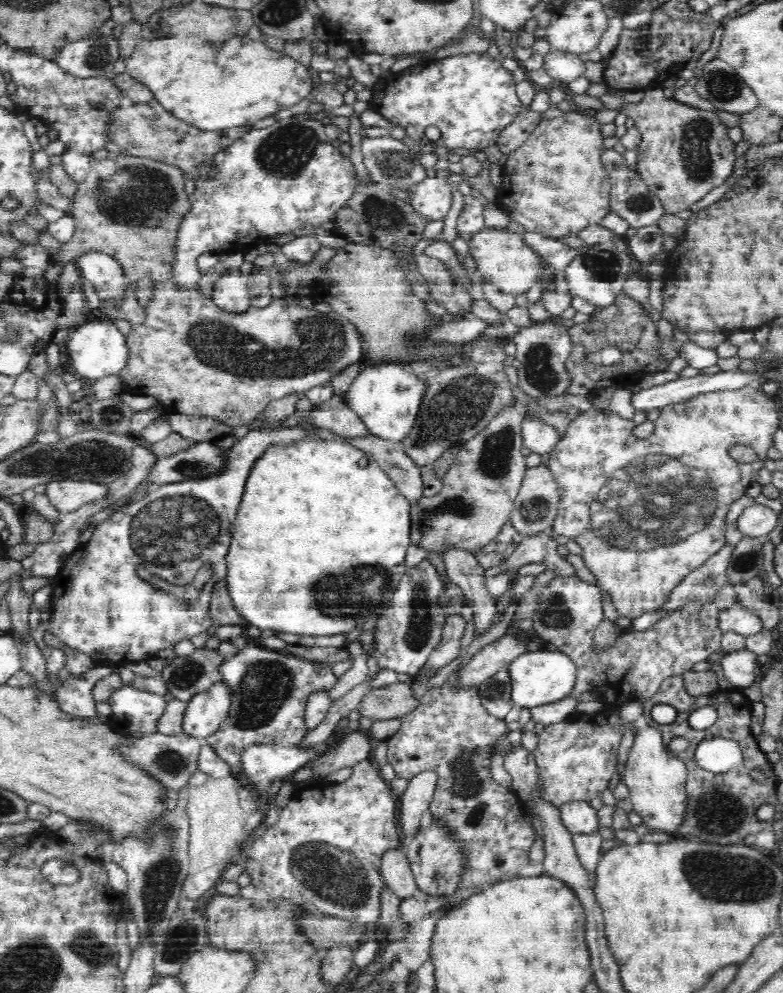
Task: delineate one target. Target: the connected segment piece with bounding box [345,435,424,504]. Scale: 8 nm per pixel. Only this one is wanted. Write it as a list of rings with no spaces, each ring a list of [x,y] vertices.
[[[372,435],[349,438],[348,444],[366,451],[395,482],[398,491],[414,504],[424,497],[420,467],[401,448],[401,445]]]

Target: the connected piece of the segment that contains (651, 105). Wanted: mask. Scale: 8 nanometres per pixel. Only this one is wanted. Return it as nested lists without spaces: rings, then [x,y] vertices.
[[[662,86],[647,90],[640,102],[624,103],[618,111],[632,118],[640,131],[642,140],[636,149],[638,162],[635,171],[643,178],[650,194],[660,199],[666,215],[677,215],[689,210],[690,206],[699,202],[710,190],[724,184],[734,173],[736,143],[730,139],[730,127],[720,121],[718,113],[682,104],[673,98],[668,99],[664,97]]]

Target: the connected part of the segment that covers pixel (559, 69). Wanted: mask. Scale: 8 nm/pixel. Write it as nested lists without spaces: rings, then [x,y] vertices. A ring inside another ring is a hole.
[[[551,51],[544,57],[543,69],[558,83],[567,84],[583,76],[586,67],[577,54]]]

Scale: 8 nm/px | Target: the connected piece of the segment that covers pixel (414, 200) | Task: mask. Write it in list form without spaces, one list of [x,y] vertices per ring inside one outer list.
[[[446,174],[426,177],[406,188],[410,196],[409,205],[425,220],[444,219],[452,206],[452,185]]]

